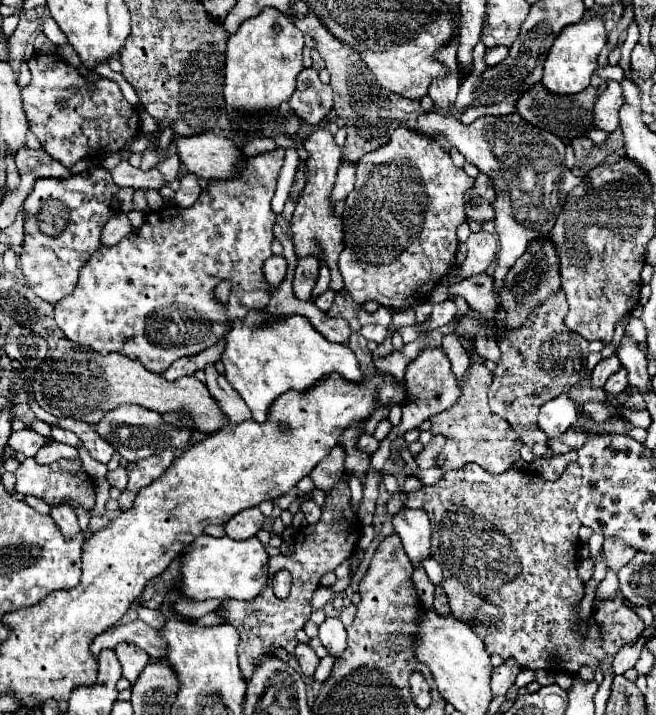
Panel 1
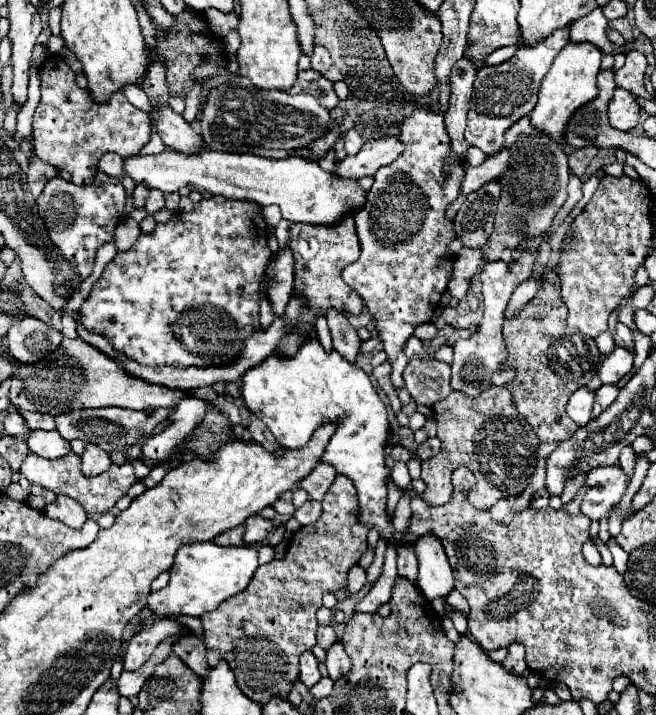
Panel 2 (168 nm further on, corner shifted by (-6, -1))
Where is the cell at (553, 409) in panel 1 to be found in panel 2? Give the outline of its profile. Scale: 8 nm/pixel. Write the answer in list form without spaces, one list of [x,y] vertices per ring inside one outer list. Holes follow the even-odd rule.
[[[587,387],[583,389],[577,389],[569,401],[567,401],[567,407],[565,407],[565,413],[569,419],[573,419],[577,425],[587,425],[587,421],[591,421],[591,409],[593,409],[593,399],[595,399],[595,393],[589,391]]]

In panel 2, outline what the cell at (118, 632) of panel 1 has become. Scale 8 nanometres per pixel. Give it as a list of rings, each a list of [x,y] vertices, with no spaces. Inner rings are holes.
[[[187,635],[173,643],[173,653],[187,663],[187,667],[193,669],[199,677],[207,675],[207,657],[205,657],[205,645],[199,637]]]

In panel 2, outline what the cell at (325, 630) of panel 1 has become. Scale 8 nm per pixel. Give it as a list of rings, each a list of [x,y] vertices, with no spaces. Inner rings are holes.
[[[335,641],[329,649],[327,649],[327,657],[325,657],[325,665],[329,669],[329,677],[333,681],[337,681],[343,673],[347,673],[347,669],[351,667],[351,659],[345,653],[343,641]]]

